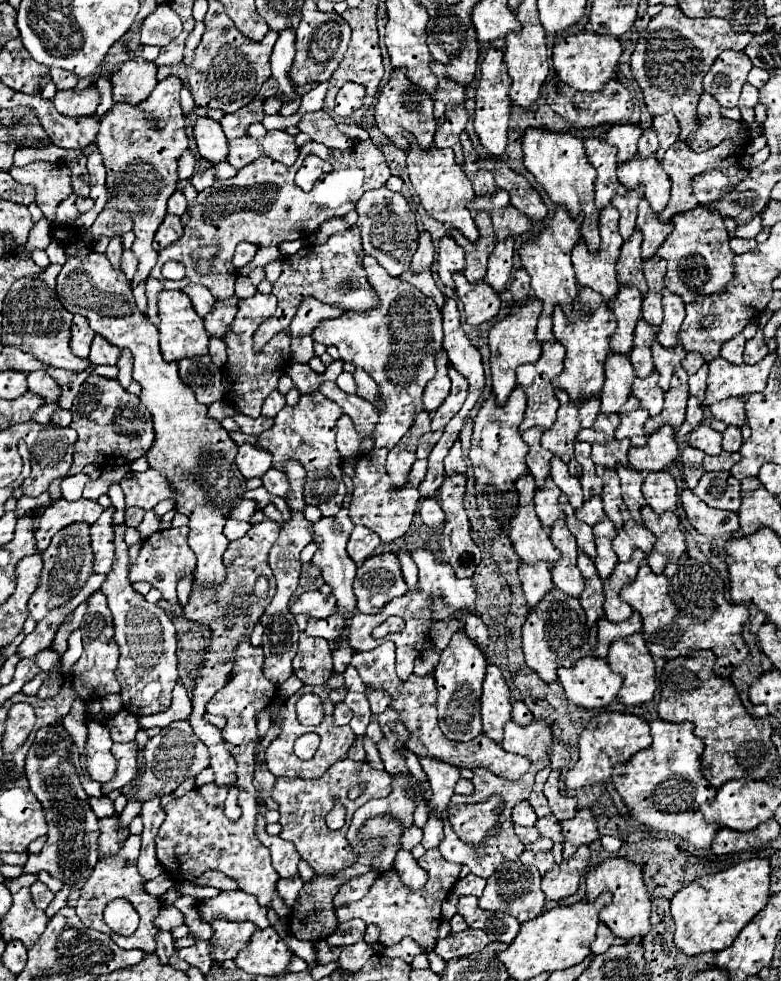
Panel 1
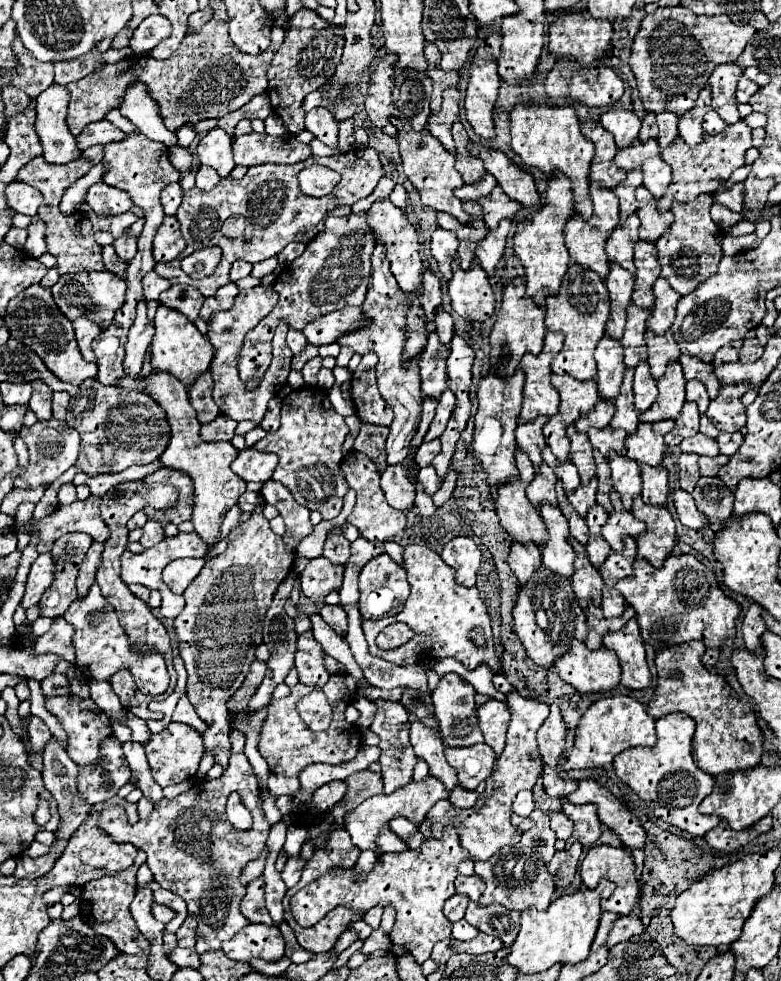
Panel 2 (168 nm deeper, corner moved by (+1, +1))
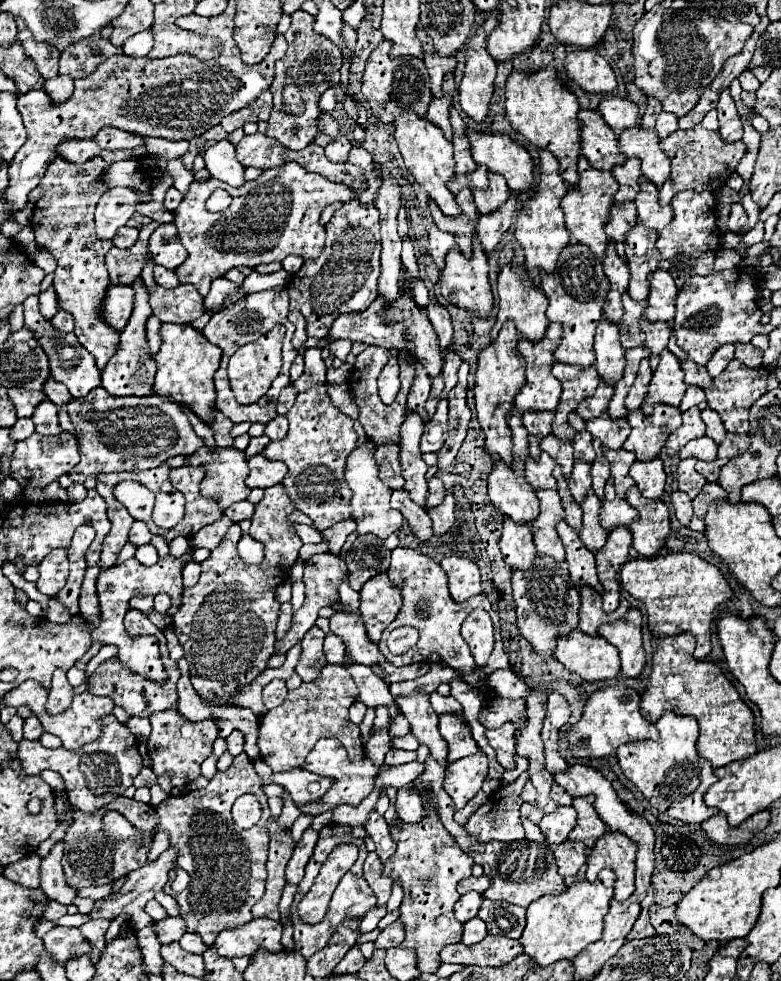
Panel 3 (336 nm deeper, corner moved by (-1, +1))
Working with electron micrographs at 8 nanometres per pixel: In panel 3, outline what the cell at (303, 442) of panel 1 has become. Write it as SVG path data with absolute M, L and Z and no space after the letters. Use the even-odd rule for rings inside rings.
M326 386L300 392L286 416L290 422L288 434L280 442L270 442L262 454L266 458L286 462L288 474L282 484L288 490L290 500L300 512L314 520L318 530L326 530L352 514L352 490L344 480L344 464L346 456L356 446L356 430L352 428L354 422L330 402Z

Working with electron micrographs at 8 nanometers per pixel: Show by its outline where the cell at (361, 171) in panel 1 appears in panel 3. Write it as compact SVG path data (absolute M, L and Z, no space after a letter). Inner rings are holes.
M286 162L284 166L276 166L276 168L268 168L264 170L256 180L250 180L246 184L242 184L240 188L232 188L216 178L210 178L206 182L192 182L188 188L188 194L184 196L182 204L178 206L178 210L174 212L174 222L180 234L180 240L184 244L184 248L188 250L188 258L184 264L180 264L174 272L178 276L178 280L182 284L194 284L196 290L206 296L210 290L212 280L224 276L230 268L234 266L250 266L256 268L258 264L268 264L268 262L282 262L288 254L298 254L304 260L308 258L318 258L322 254L324 248L324 226L320 224L320 214L328 204L334 202L348 202L356 198L356 190L352 190L350 186L332 182L328 178L324 178L322 174L312 174L308 170L304 170L300 164L296 162ZM216 188L224 188L226 192L230 192L232 196L232 204L218 214L212 214L206 210L206 200L210 198L210 194Z

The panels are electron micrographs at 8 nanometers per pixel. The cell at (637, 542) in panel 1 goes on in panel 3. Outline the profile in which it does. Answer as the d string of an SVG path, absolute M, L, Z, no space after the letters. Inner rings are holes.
M608 480L604 492L606 492L606 496L604 496L602 508L600 508L600 524L602 524L602 528L606 532L612 532L618 526L630 526L638 518L636 510L624 498L616 496L612 480Z

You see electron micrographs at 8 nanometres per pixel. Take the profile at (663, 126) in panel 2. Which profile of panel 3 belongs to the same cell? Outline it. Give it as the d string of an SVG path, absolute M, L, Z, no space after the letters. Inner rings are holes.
M662 112L662 114L658 116L658 120L656 120L656 132L658 132L658 136L660 136L662 140L664 140L666 136L670 136L676 128L678 128L678 118L676 118L674 114Z

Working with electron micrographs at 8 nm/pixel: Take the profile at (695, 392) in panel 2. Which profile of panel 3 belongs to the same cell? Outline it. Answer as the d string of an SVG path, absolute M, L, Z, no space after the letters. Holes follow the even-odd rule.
M688 386L686 394L684 394L684 398L682 398L682 404L680 404L680 412L686 412L686 410L692 408L692 406L698 406L700 410L706 408L706 394L704 394L704 390L698 388L698 386Z

